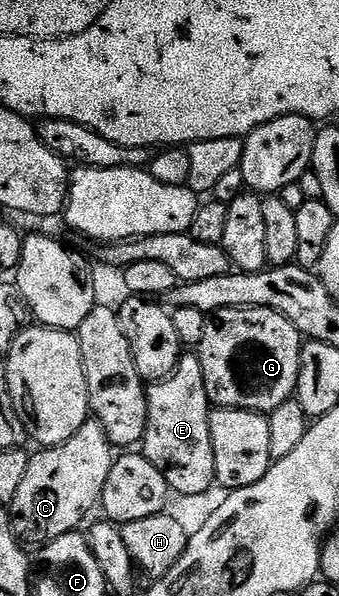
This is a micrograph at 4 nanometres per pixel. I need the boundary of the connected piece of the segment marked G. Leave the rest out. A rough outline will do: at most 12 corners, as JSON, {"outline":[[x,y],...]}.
{"outline":[[224,308],[196,348],[215,407],[295,397],[304,339],[280,312]]}

